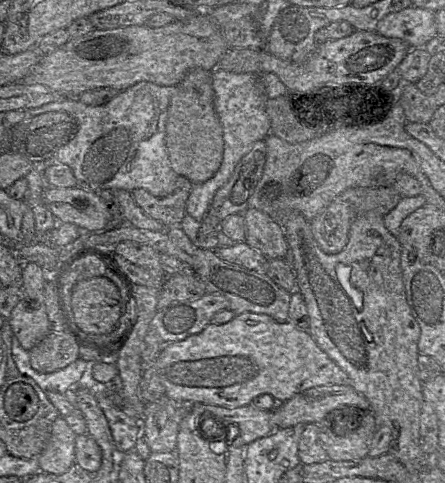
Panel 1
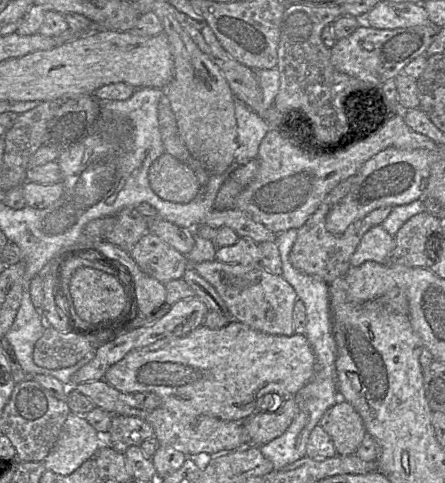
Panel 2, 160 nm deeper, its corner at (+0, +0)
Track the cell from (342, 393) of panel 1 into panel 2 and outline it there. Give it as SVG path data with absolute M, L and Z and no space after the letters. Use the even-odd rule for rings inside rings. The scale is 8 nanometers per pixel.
M294 396L285 397L282 405L274 412L256 411L252 416L243 421L246 445L262 446L281 436L292 423L299 412Z

